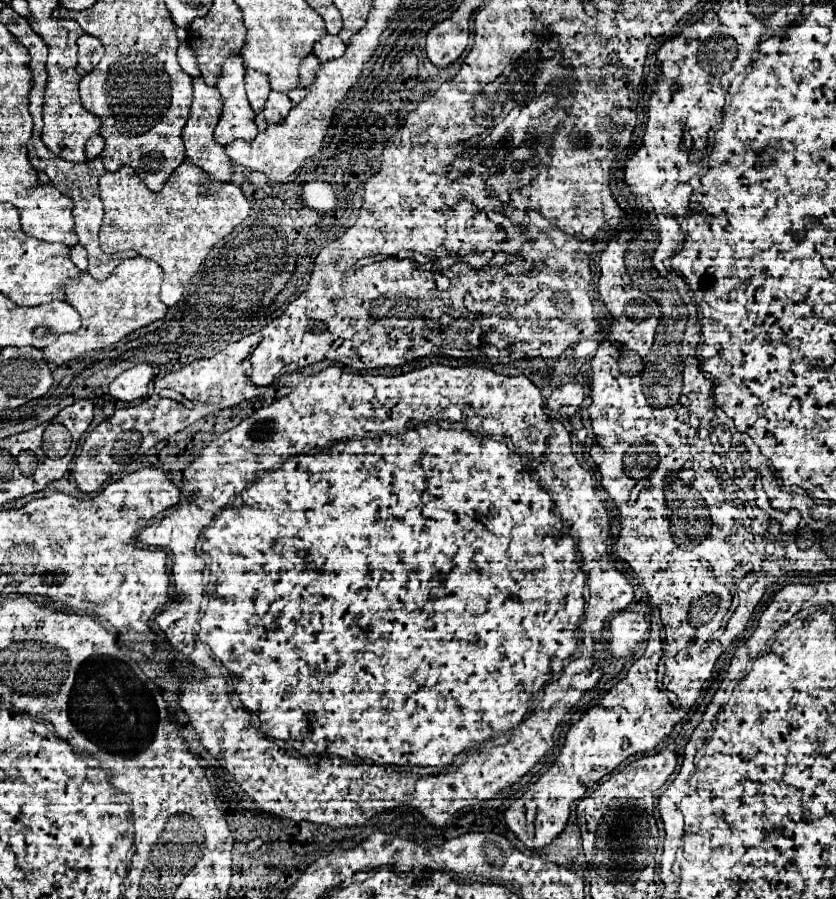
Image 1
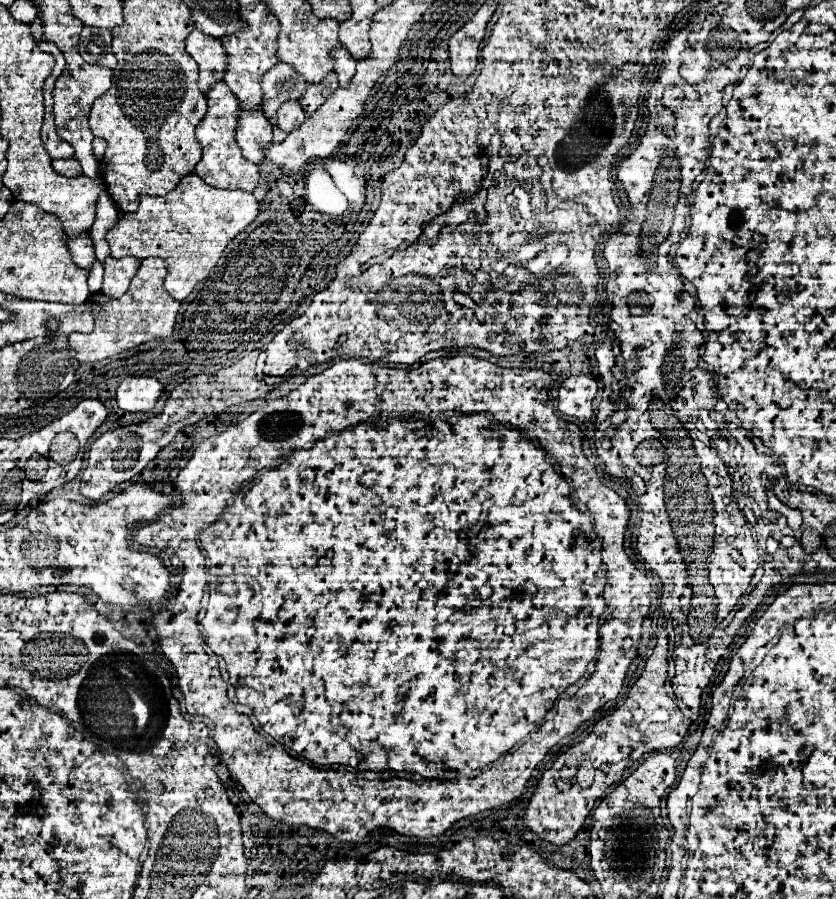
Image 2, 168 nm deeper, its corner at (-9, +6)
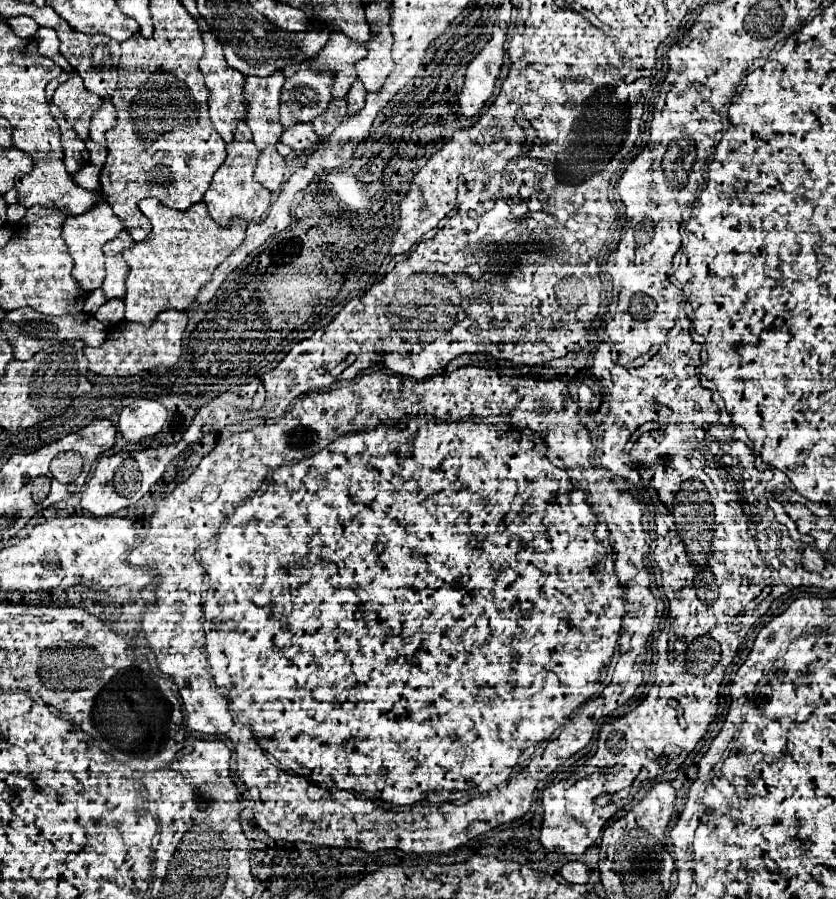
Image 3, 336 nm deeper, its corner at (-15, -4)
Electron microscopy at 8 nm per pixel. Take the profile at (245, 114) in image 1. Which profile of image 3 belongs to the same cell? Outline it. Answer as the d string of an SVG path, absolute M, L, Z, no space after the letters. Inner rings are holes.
M275 146L265 148L265 152L261 152L259 160L257 160L257 168L255 168L255 178L271 192L279 190L281 184L285 182L285 158L275 150Z

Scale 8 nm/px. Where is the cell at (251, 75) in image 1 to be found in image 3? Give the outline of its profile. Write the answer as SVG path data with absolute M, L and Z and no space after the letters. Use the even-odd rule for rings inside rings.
M301 68L285 80L281 88L281 124L285 128L297 122L313 122L331 102L333 74L329 70Z

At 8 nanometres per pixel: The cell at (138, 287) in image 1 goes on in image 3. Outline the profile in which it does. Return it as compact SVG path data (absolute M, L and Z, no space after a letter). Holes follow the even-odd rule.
M167 310L157 316L151 326L143 326L137 322L119 324L121 330L111 330L115 338L105 340L97 348L85 348L85 356L89 358L89 370L101 376L135 376L143 370L151 370L157 366L173 368L181 356L181 340L187 328L187 314L179 310Z

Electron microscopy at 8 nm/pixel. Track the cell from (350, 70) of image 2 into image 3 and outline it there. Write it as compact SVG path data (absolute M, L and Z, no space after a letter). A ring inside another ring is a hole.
M355 82L353 88L349 90L349 96L347 96L347 106L349 106L349 114L355 114L363 108L363 102L365 102L365 88L363 88L363 82Z

